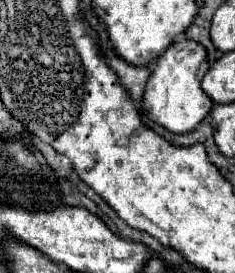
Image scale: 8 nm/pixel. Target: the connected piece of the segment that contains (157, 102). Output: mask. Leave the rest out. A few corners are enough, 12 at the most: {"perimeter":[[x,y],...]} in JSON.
{"perimeter":[[187,37],[157,59],[143,91],[151,121],[193,131],[213,107],[207,51]]}

